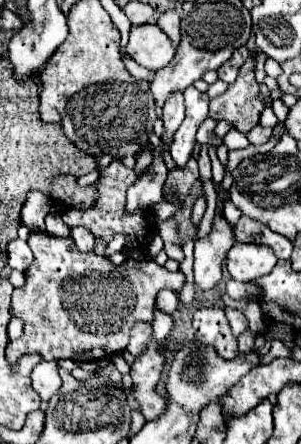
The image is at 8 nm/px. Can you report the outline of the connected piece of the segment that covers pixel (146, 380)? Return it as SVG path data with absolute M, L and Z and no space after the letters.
M148 341L142 355L132 363L132 393L140 403L140 411L146 421L160 417L166 411L168 401L156 393L156 385L160 381L160 373L166 363L166 349L162 349L156 341Z

